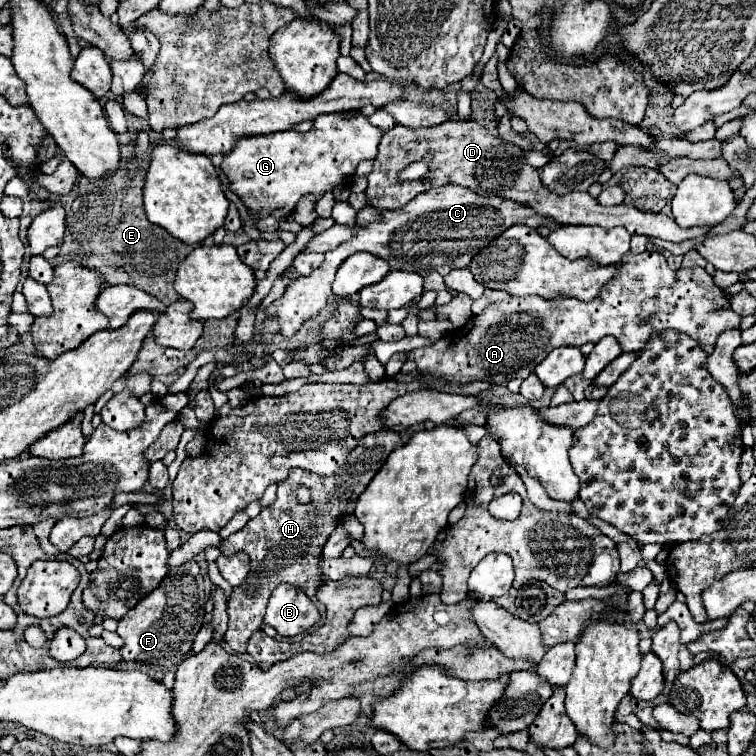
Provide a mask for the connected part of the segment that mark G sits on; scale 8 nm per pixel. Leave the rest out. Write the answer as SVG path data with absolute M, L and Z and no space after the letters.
M323 114L315 118L315 130L311 132L275 132L265 136L241 138L233 144L229 156L223 158L221 170L229 180L231 192L235 192L251 214L287 218L301 196L323 196L337 184L347 184L361 160L377 156L377 146L383 130L369 124L363 114L345 118L343 114Z

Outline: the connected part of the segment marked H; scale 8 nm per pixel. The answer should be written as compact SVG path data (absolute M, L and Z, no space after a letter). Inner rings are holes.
M379 430L373 434L367 434L361 444L357 447L357 470L345 470L341 468L335 472L335 476L323 478L313 472L293 468L289 472L289 478L277 486L277 500L271 508L263 508L257 518L249 520L247 526L241 532L231 534L227 540L221 542L221 552L247 552L251 560L251 572L247 576L247 582L239 588L233 590L227 606L229 606L229 630L225 632L225 642L227 646L237 652L245 654L247 652L247 642L253 636L253 632L263 630L271 638L279 641L287 641L277 634L276 630L269 628L263 622L265 608L267 608L267 598L273 592L275 586L281 582L289 582L293 586L301 586L311 600L317 606L321 619L310 628L310 634L323 626L326 620L325 606L317 601L315 595L319 586L323 584L319 562L321 562L321 550L327 542L327 538L333 534L341 518L351 516L355 510L355 504L359 496L365 492L373 476L379 472L387 456L401 446L401 436L395 430ZM297 486L307 486L311 490L311 502L301 504L295 496Z

